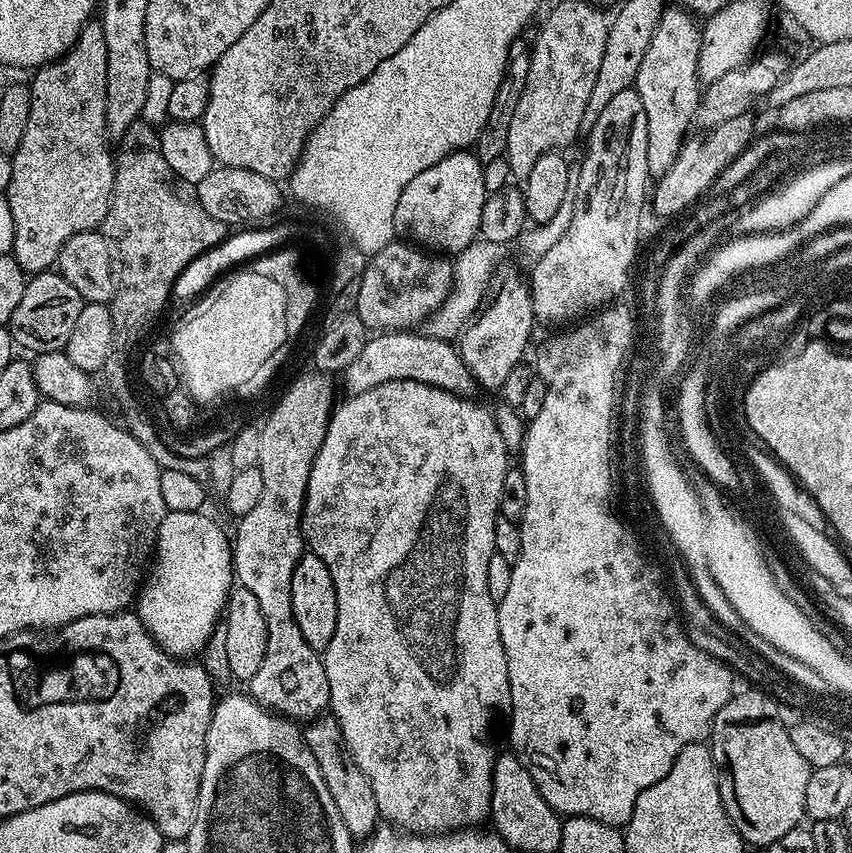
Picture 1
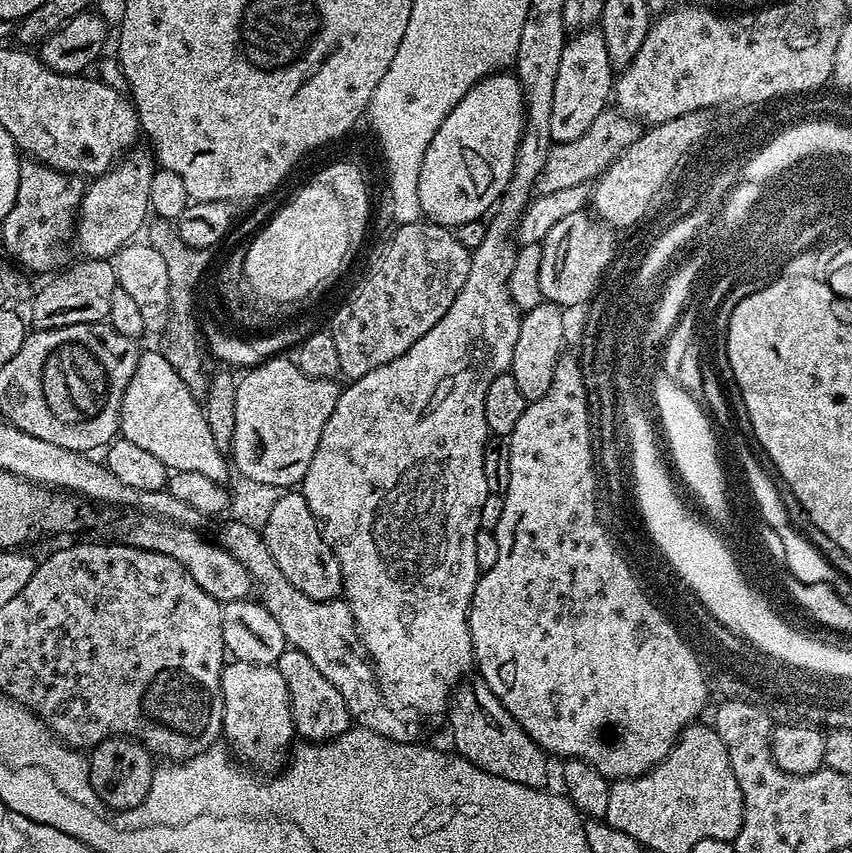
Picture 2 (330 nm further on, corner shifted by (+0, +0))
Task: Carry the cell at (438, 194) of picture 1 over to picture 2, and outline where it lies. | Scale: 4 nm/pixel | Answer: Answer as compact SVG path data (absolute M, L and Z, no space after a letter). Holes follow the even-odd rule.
M497 74L478 81L464 95L462 102L458 102L458 106L454 106L454 110L446 114L446 122L438 126L434 138L430 138L430 146L426 146L426 158L422 158L422 174L418 174L421 213L431 223L453 230L462 226L462 222L474 222L487 217L514 174L514 162L523 133L524 96L520 92L520 81L515 75Z

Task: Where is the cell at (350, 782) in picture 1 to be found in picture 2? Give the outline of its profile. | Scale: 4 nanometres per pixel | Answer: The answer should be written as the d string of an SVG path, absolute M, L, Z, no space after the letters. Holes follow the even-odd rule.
M291 646L285 647L282 658L278 658L275 668L280 671L282 678L286 678L288 683L290 714L301 738L307 741L312 738L315 740L334 739L353 727L354 721L346 698L338 694L338 689L315 668L314 662L310 662L306 654L302 654L297 648Z

